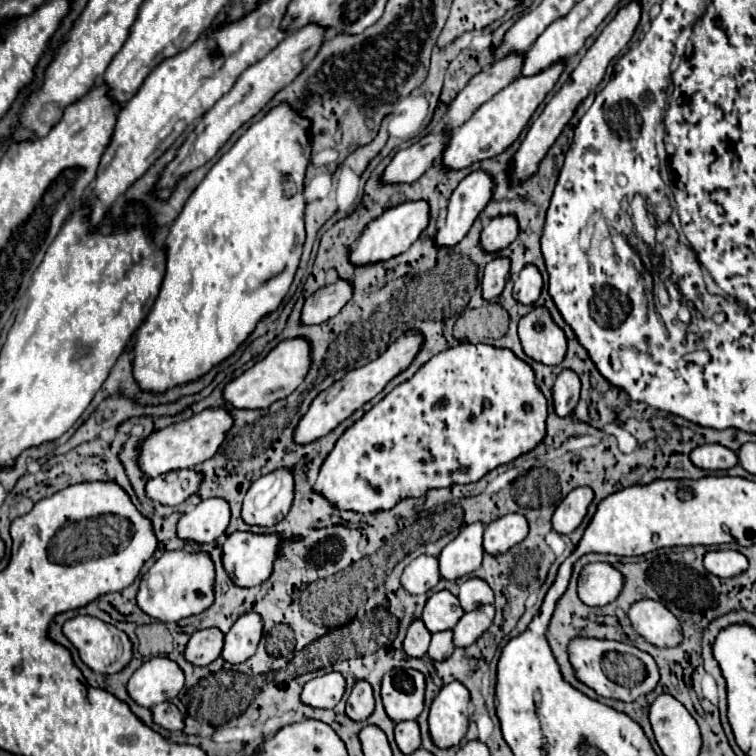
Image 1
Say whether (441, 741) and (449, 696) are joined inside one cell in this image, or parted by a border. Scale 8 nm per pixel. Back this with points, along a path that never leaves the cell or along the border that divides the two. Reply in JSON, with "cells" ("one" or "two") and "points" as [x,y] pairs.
{"cells":"one","points":[[446,719]]}

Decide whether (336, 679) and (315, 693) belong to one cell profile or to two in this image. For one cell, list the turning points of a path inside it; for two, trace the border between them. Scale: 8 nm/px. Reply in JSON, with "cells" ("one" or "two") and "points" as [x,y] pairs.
{"cells":"one","points":[[326,691]]}

